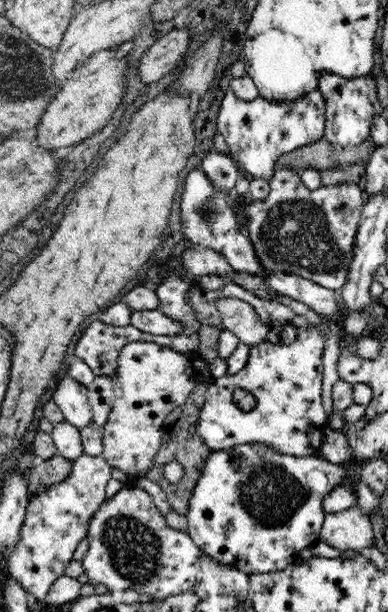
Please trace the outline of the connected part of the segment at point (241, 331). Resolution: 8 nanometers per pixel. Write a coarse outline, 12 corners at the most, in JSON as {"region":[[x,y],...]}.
{"region":[[217,297],[218,322],[243,344],[268,342],[269,329],[246,301]]}

